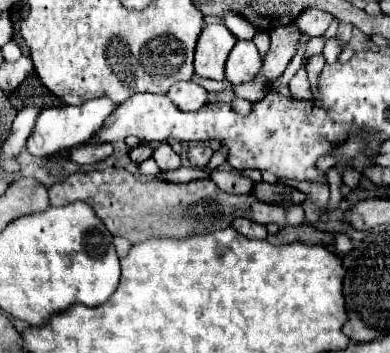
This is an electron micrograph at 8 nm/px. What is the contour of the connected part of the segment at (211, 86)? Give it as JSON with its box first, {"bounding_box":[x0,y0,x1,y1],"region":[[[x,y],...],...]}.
{"bounding_box":[191,73,229,92],"region":[[[196,73],[193,74],[191,80],[201,85],[208,92],[220,92],[226,89],[227,86],[229,85],[229,82],[227,80],[218,82],[199,77]]]}

